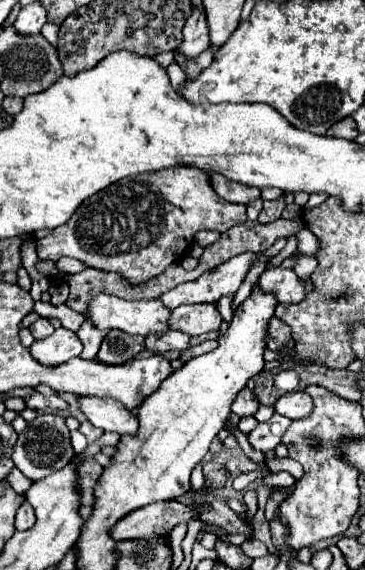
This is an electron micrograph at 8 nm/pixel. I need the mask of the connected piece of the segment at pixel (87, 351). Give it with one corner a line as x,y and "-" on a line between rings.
84,322
76,334
78,334
78,338
80,338
82,346
84,346
80,358
94,360
96,354
98,354
98,348
102,344
102,338
106,336
106,332
102,332
102,330
98,332
98,330
94,330
94,326
90,326
90,322

